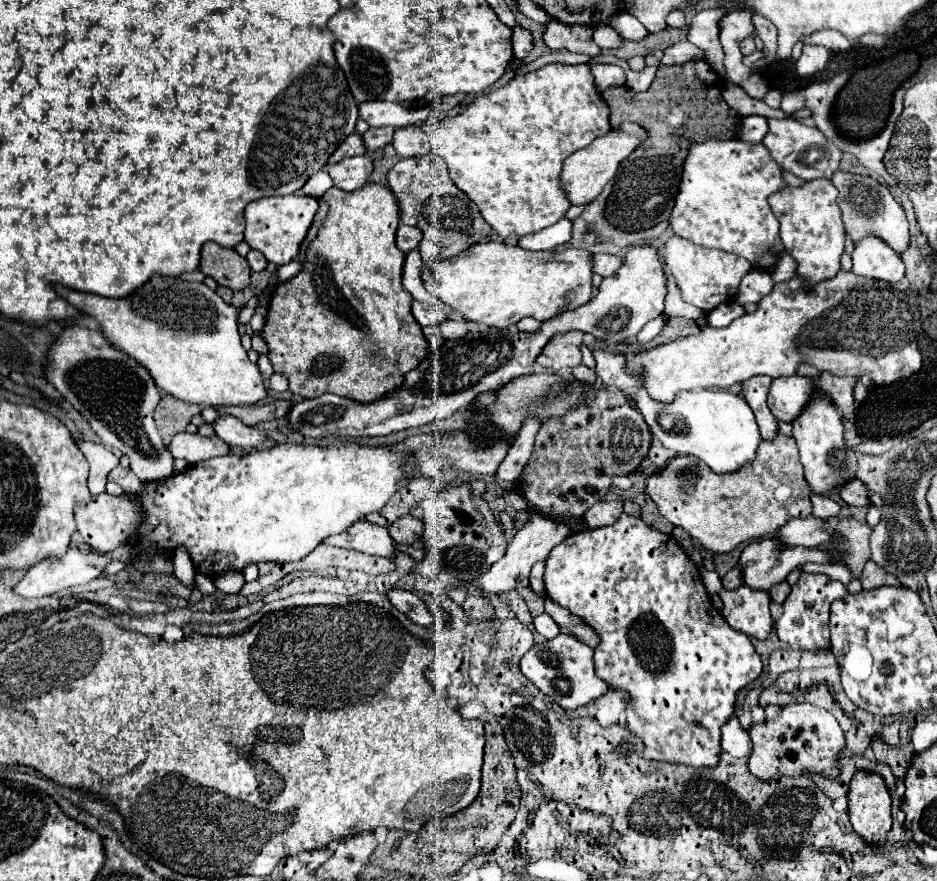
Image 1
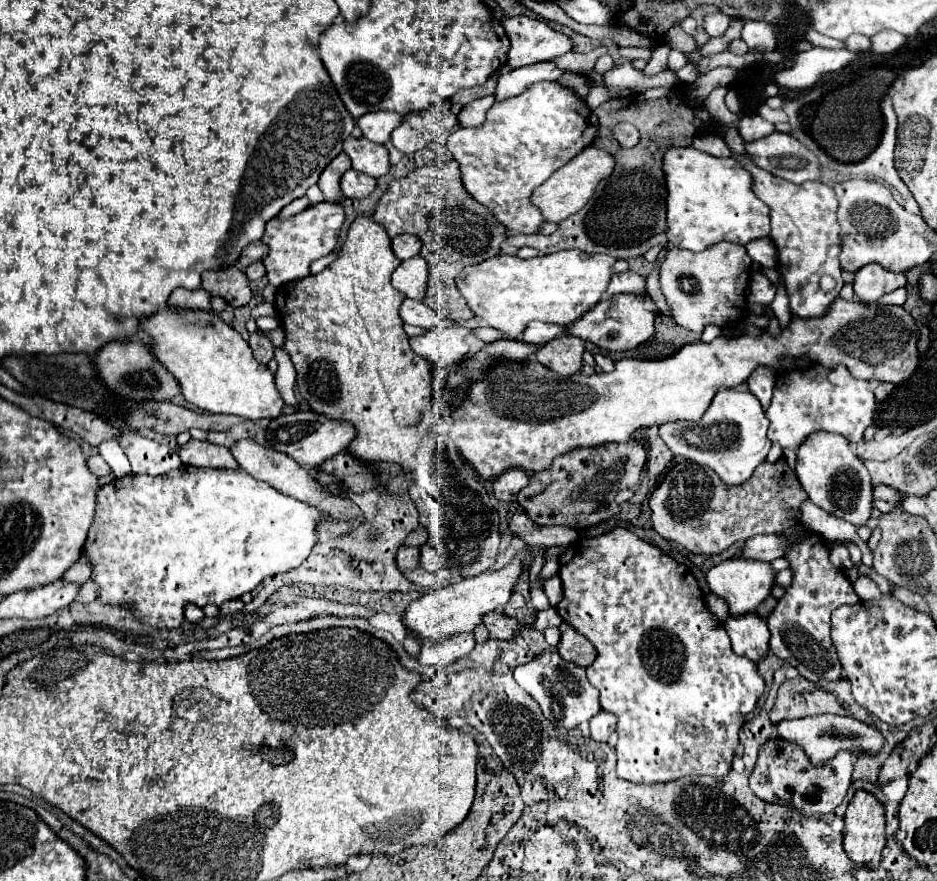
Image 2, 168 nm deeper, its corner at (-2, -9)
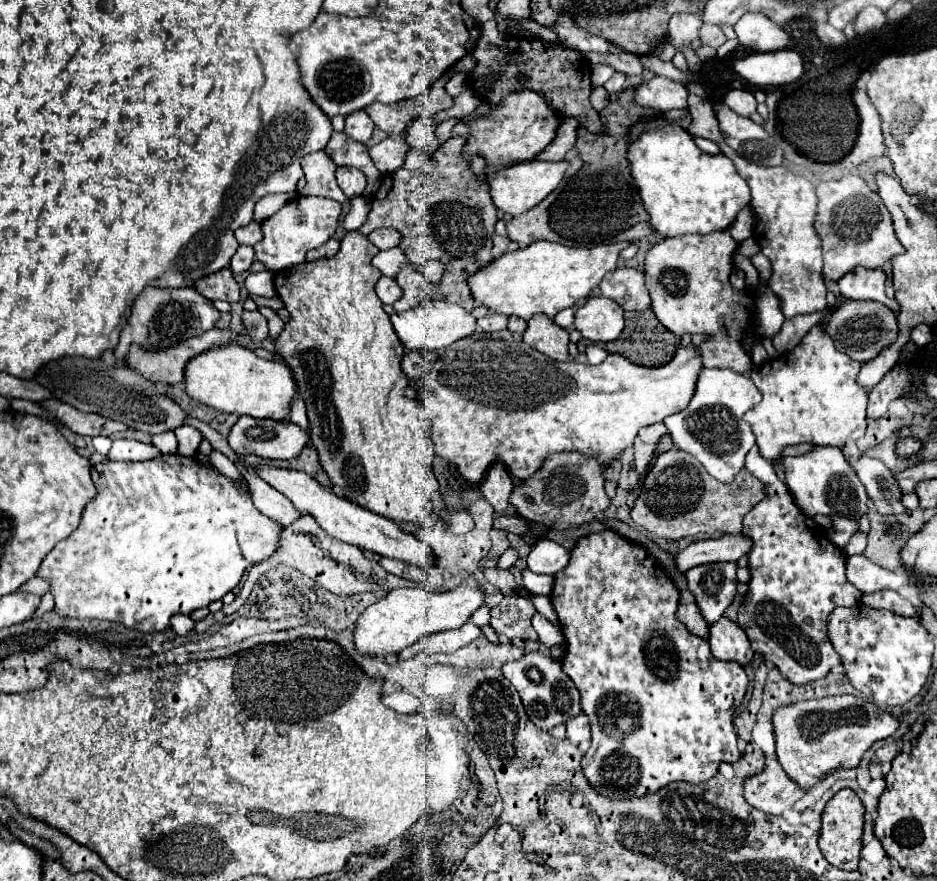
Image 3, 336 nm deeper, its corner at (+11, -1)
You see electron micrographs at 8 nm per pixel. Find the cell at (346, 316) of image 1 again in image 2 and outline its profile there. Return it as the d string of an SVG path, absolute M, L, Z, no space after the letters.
M357 215L337 259L329 267L317 275L281 285L275 293L275 309L285 331L283 349L289 353L293 367L297 369L297 387L301 397L313 411L325 413L331 419L345 419L355 425L357 437L349 445L349 453L363 461L389 461L403 467L405 475L389 481L383 489L387 493L407 489L417 465L417 449L421 441L431 435L437 423L431 413L433 365L429 365L425 357L417 357L413 353L399 317L399 307L405 295L391 285L391 275L399 265L401 261L391 251L391 237L385 229L381 229L373 217Z

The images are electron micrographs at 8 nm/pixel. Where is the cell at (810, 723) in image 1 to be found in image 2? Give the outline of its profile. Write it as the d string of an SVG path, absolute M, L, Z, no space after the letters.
M767 741L761 745L759 749L759 759L755 763L753 773L749 775L749 785L753 789L753 793L757 797L761 797L763 801L771 801L771 803L789 803L793 807L797 807L803 815L815 815L815 813L829 813L833 811L843 797L847 795L847 789L851 785L851 773L853 773L853 755L845 753L845 749L841 749L841 753L837 753L837 757L833 757L833 761L825 761L825 765L813 765L813 761L809 761L809 757L805 757L805 751L801 749L801 745L793 745L793 741Z

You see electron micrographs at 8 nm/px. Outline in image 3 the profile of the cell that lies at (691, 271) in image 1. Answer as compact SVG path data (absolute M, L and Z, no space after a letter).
M716 231L710 235L684 235L684 237L668 237L656 243L646 253L646 287L652 297L652 311L656 319L672 333L704 333L710 337L698 348L704 367L720 367L732 369L738 373L748 373L752 369L752 359L742 347L742 335L752 327L754 317L755 296L747 290L736 290L730 285L732 273L732 253L736 251L736 241L730 231Z

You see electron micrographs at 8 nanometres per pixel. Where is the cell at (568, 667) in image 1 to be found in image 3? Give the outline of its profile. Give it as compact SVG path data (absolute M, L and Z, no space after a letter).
M532 651L518 661L506 663L502 667L502 673L516 687L528 717L538 729L548 731L580 713L580 693L576 685L572 683L572 679L562 673L560 663L554 661L552 657L546 657L540 651Z

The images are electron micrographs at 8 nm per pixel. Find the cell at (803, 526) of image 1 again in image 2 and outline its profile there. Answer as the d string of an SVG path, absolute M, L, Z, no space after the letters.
M759 535L759 537L753 537L751 541L745 543L741 557L771 563L773 559L783 557L785 545L789 545L789 543L781 541L781 535Z

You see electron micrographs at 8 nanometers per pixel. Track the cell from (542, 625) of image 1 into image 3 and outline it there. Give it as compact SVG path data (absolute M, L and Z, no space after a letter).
M534 613L532 617L532 627L536 629L536 633L540 635L540 643L546 647L554 647L554 645L562 645L564 643L564 633L560 627L552 625L544 615Z

